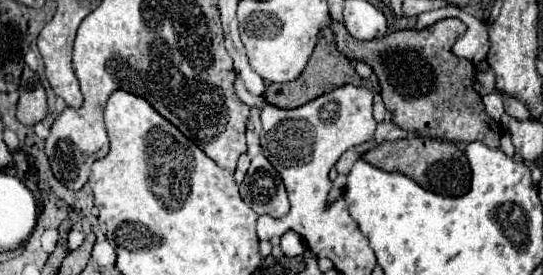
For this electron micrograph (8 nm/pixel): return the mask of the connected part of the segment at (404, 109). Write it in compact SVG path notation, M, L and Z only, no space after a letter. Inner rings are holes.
M446 18L440 20L424 30L400 30L394 32L382 40L370 40L370 42L360 42L354 40L340 22L332 22L332 30L336 34L336 46L342 54L348 58L364 60L374 74L378 76L380 82L380 94L384 100L386 110L392 114L392 122L400 126L406 132L414 132L424 138L438 138L438 140L448 140L448 142L464 142L470 144L474 140L480 140L482 144L490 148L498 148L498 138L500 138L500 124L488 118L480 94L474 90L474 74L476 68L472 62L464 58L456 58L452 54L454 40L460 38L466 32L466 24L458 18Z

